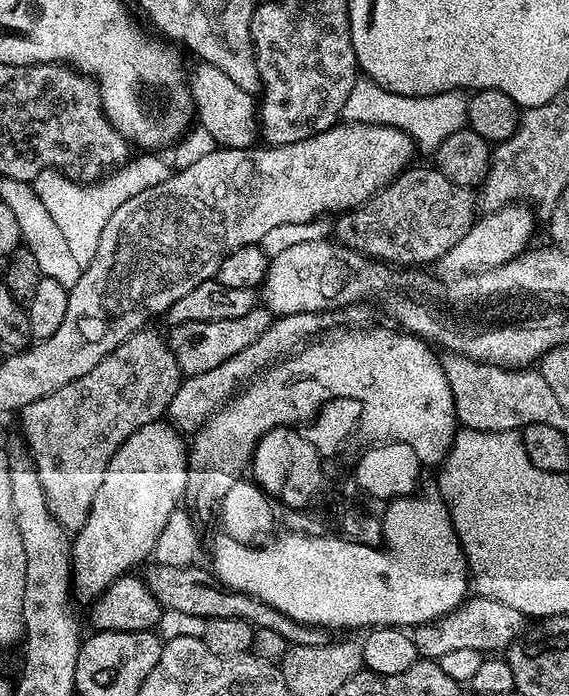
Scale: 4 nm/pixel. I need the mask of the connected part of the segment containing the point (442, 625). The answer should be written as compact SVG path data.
M476 594L456 611L448 612L428 624L415 625L410 633L420 658L439 661L442 654L451 654L453 650L500 654L504 652L504 615L506 609L502 602Z

